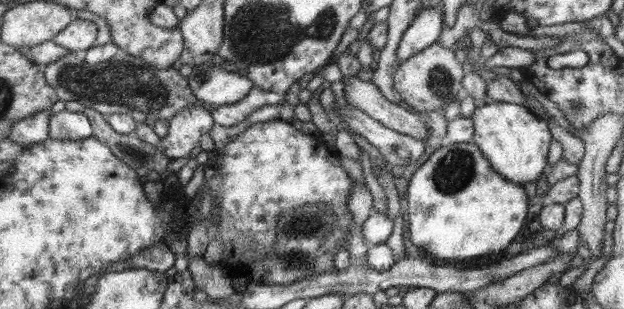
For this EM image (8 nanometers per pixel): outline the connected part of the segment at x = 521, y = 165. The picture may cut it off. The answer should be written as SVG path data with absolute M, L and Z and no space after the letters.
M494 101L477 107L471 118L475 128L473 142L506 179L524 186L542 177L548 165L548 147L552 141L547 121L532 115L524 105Z

